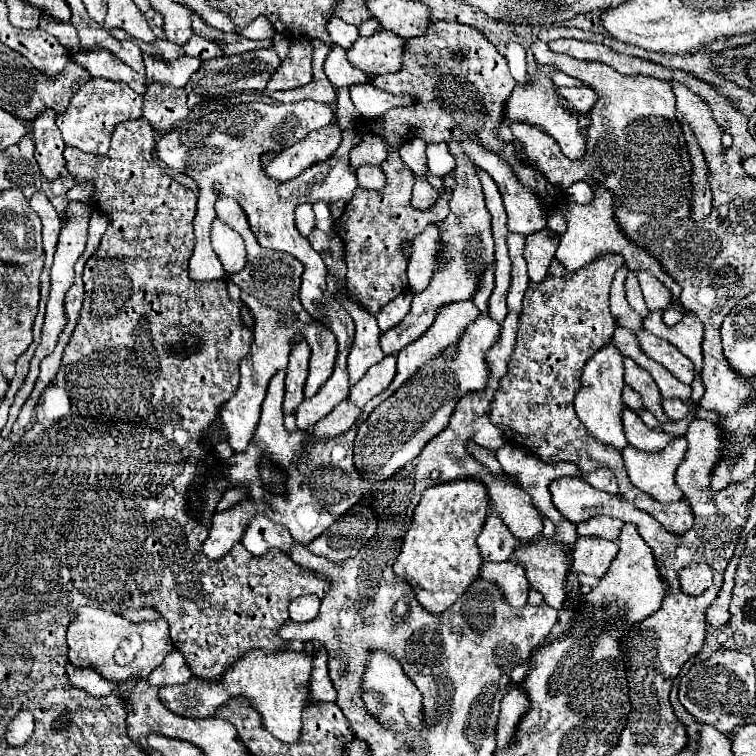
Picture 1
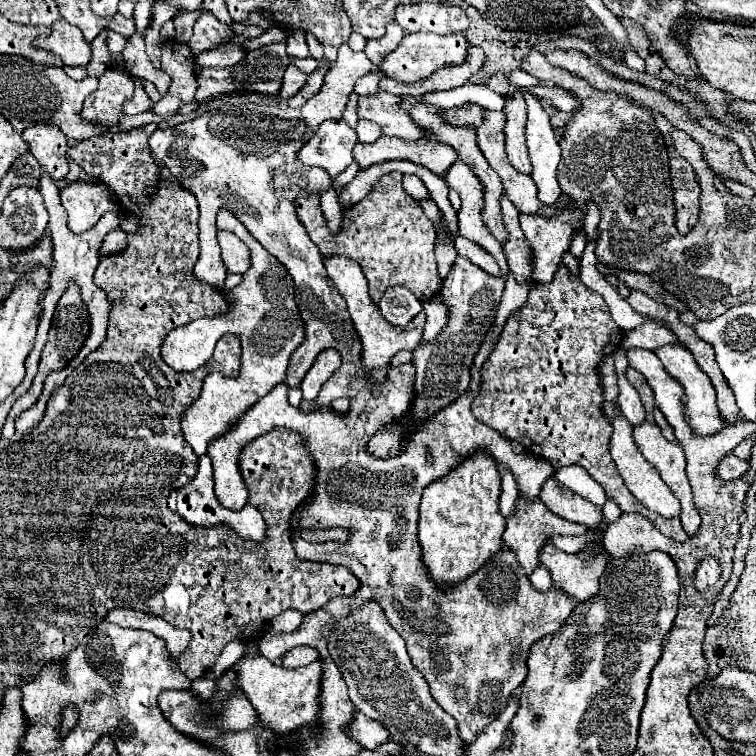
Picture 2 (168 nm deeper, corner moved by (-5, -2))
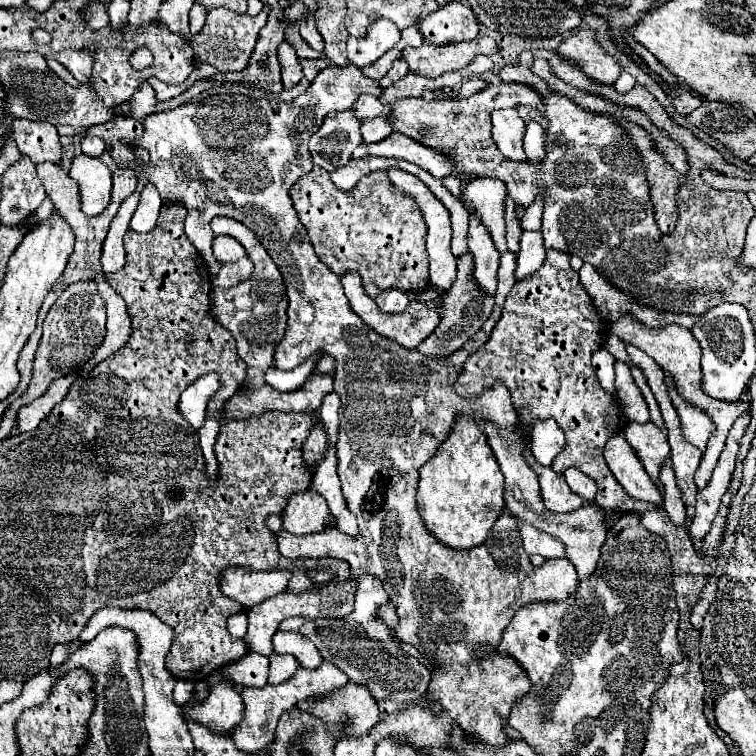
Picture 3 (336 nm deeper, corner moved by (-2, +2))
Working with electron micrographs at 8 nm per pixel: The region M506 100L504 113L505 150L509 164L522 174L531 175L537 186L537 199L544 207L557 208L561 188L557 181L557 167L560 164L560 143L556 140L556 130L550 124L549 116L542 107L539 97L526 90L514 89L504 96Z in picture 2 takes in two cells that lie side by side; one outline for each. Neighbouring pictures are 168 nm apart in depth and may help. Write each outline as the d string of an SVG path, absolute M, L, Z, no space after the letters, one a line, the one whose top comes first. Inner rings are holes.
M514 89L504 98L506 100L504 108L506 119L503 131L509 164L522 174L531 175L531 159L529 159L525 137L528 111L523 90Z
M523 90L525 103L527 103L528 117L525 127L526 145L531 159L531 178L537 186L537 199L544 207L557 208L558 198L561 197L561 188L557 181L557 167L560 164L561 149L560 143L556 140L556 130L550 124L549 116L542 107L542 101L539 97Z

